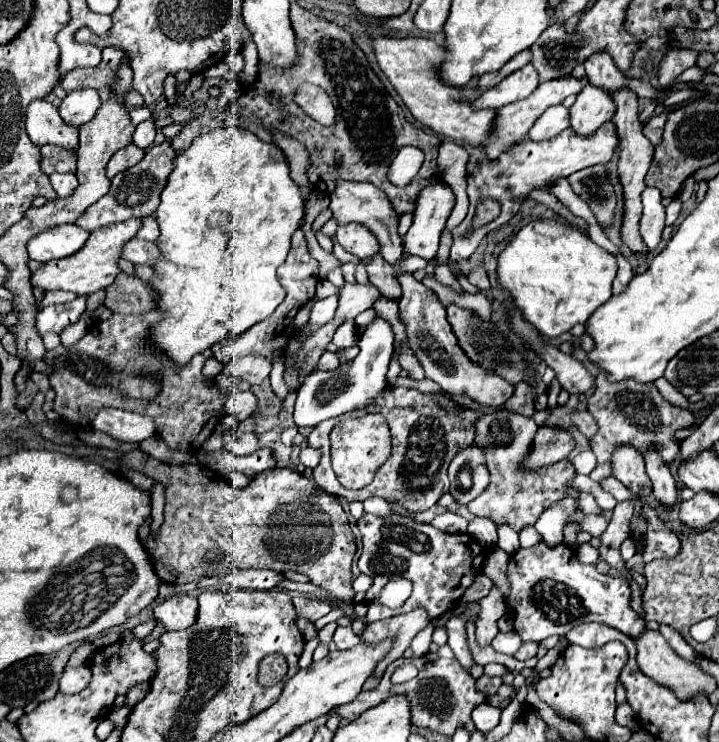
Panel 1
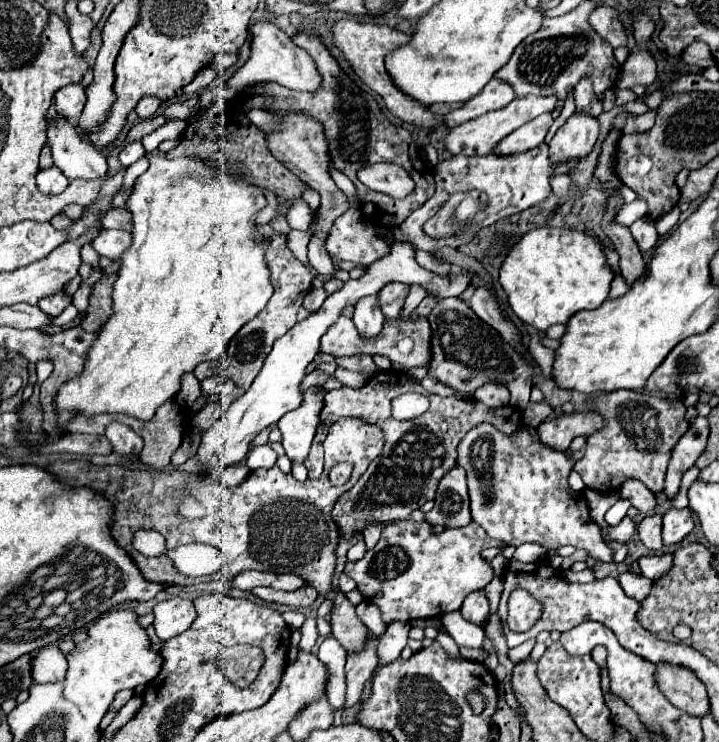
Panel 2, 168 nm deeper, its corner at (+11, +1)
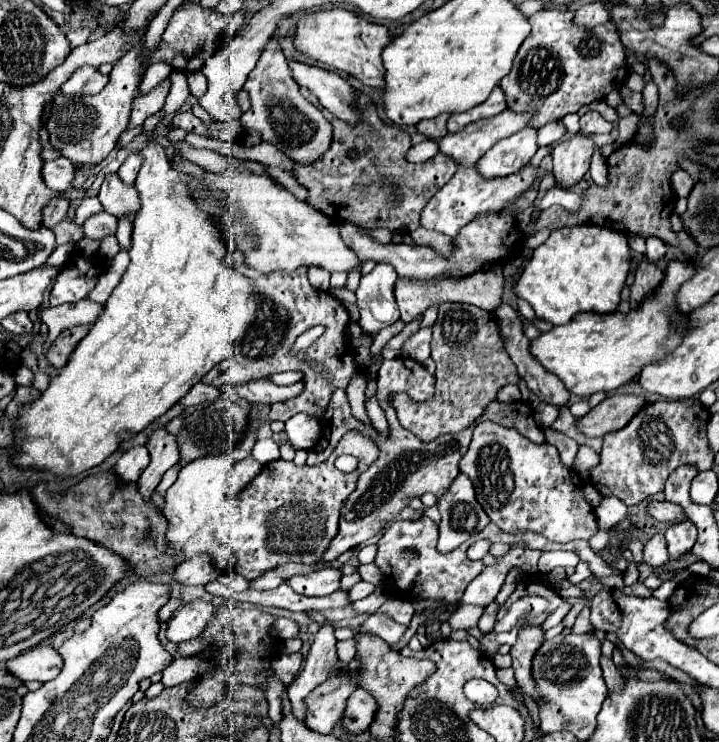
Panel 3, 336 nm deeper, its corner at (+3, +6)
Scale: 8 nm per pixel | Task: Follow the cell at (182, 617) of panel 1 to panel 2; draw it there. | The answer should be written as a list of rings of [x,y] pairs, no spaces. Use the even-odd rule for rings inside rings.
[[[170,598],[154,608],[154,630],[162,642],[186,632],[194,620],[194,602],[186,598]]]

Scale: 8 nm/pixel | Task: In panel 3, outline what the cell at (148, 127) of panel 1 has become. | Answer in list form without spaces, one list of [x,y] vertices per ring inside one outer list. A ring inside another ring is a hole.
[[[142,149],[130,151],[128,157],[126,157],[126,161],[122,163],[122,167],[118,169],[118,175],[120,175],[120,179],[124,179],[124,183],[134,183],[136,181],[138,169],[140,169],[140,165],[144,161],[144,157],[140,153],[142,153]]]

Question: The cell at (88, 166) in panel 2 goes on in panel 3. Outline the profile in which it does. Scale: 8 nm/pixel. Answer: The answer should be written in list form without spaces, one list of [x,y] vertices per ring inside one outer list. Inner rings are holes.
[[[108,173],[104,179],[104,185],[98,195],[100,203],[104,205],[104,211],[120,217],[120,215],[134,215],[140,207],[138,191],[134,185],[126,185],[118,173]]]

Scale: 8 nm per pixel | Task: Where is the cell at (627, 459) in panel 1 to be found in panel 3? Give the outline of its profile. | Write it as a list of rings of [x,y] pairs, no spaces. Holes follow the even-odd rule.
[[[648,501],[648,513],[656,519],[656,521],[672,521],[672,523],[678,523],[678,521],[684,521],[686,515],[684,511],[678,507],[678,505],[672,505],[668,501]]]

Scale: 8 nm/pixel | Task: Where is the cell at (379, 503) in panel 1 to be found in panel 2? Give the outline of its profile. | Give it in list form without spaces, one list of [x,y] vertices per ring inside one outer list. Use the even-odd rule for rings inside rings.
[[[368,524],[366,530],[362,532],[364,536],[364,544],[366,544],[366,550],[372,550],[380,538],[380,532],[382,532],[382,526],[384,524]]]

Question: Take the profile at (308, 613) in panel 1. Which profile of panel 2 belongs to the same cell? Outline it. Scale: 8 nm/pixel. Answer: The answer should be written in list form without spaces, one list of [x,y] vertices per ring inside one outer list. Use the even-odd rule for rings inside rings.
[[[286,610],[282,616],[284,616],[284,622],[288,624],[290,630],[298,630],[298,628],[304,624],[304,620],[306,620],[306,618],[304,618],[300,612],[296,612],[296,610]]]

